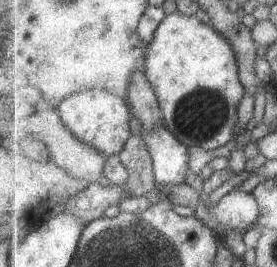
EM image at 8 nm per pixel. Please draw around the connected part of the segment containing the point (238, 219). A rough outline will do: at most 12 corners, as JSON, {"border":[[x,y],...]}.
{"border":[[238,189],[213,210],[217,222],[240,233],[257,227],[253,193]]}

